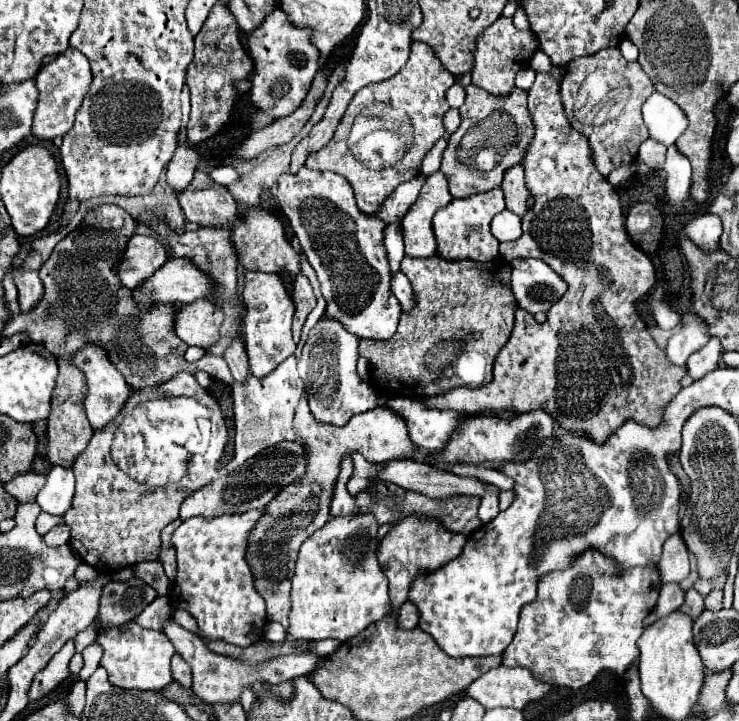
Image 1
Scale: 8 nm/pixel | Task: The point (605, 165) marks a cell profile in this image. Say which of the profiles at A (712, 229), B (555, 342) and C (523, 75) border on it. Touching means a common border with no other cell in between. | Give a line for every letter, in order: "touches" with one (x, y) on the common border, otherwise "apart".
A: apart
B: touches (580, 132)
C: apart

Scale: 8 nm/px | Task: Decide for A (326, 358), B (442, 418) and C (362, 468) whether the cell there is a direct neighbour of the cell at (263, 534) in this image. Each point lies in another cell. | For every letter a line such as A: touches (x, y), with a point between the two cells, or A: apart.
A: touches (334, 424)
B: touches (406, 424)
C: touches (365, 457)

